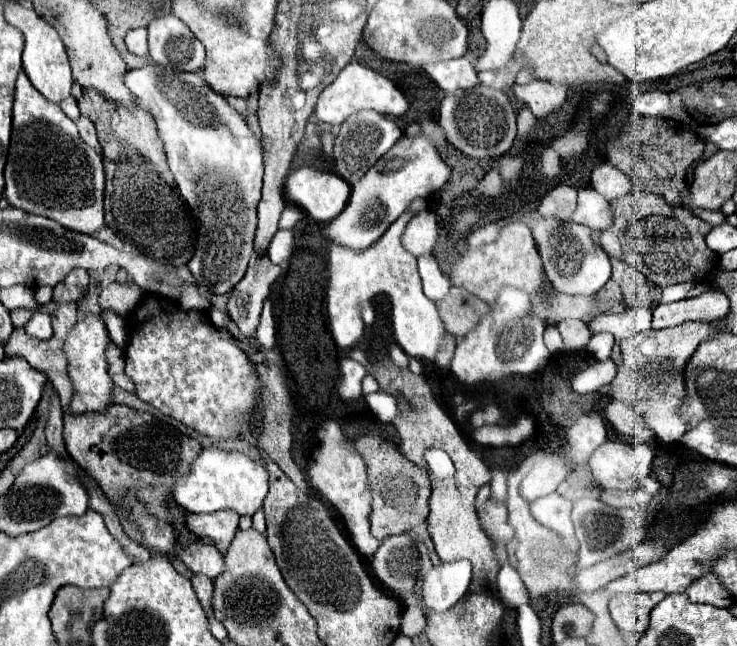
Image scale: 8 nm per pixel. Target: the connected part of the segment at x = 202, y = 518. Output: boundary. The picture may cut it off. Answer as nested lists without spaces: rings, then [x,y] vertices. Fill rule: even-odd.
[[[212,512],[212,514],[188,514],[186,516],[186,526],[190,532],[196,536],[206,536],[214,542],[216,550],[220,554],[226,554],[232,538],[236,536],[238,530],[238,516],[234,512]]]

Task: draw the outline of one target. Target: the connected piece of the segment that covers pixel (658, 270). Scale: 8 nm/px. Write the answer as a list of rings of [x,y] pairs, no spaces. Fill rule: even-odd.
[[[630,192],[610,202],[614,224],[600,234],[600,246],[608,256],[628,262],[652,284],[666,288],[672,284],[708,284],[718,256],[706,246],[704,238],[712,230],[708,222],[692,216],[682,206],[672,206],[664,198],[648,192]]]

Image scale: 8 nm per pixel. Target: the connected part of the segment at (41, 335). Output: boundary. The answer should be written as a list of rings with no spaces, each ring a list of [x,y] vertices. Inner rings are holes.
[[[34,312],[28,324],[24,326],[24,330],[32,336],[36,336],[38,340],[50,340],[54,336],[52,324],[50,324],[50,314],[46,312]]]

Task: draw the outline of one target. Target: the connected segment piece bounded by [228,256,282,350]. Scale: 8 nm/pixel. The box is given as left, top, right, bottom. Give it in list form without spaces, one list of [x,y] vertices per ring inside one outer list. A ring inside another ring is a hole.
[[[254,256],[246,270],[246,276],[230,292],[228,316],[238,326],[240,334],[248,338],[248,344],[258,350],[256,328],[260,324],[262,302],[270,294],[270,286],[282,274],[282,268],[272,264],[268,256]]]

